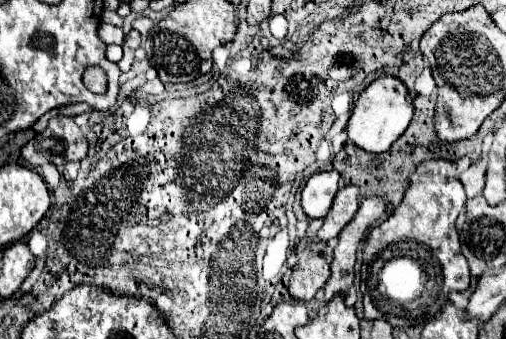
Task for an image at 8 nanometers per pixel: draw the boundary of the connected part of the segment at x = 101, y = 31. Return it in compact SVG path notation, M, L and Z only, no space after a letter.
M102 23L102 25L98 27L98 37L100 37L106 45L110 45L110 43L122 45L122 41L124 41L122 29L120 29L120 27L114 27L114 25L106 25L106 23Z

